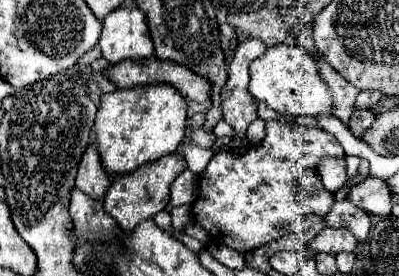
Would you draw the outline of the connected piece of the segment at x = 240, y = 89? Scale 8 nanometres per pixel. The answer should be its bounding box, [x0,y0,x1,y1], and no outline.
[221,37,267,139]

